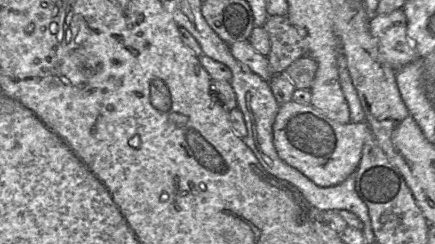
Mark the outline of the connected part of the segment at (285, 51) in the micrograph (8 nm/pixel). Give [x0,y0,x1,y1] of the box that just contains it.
[263,16,308,75]

